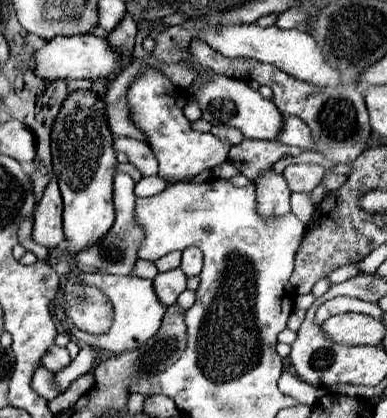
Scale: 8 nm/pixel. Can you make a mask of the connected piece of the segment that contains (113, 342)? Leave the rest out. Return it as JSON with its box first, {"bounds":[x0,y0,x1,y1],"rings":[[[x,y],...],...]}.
{"bounds":[70,273,166,353],"rings":[[[80,273],[80,279],[84,283],[98,287],[114,305],[114,323],[108,333],[104,335],[92,335],[86,331],[80,331],[76,325],[70,325],[70,333],[78,339],[78,343],[86,343],[96,349],[112,351],[112,353],[124,353],[124,351],[134,351],[136,347],[144,345],[156,331],[160,329],[162,317],[166,313],[166,307],[162,307],[160,299],[156,297],[156,291],[152,287],[150,279],[140,279],[134,275],[108,275],[108,273]]]}

